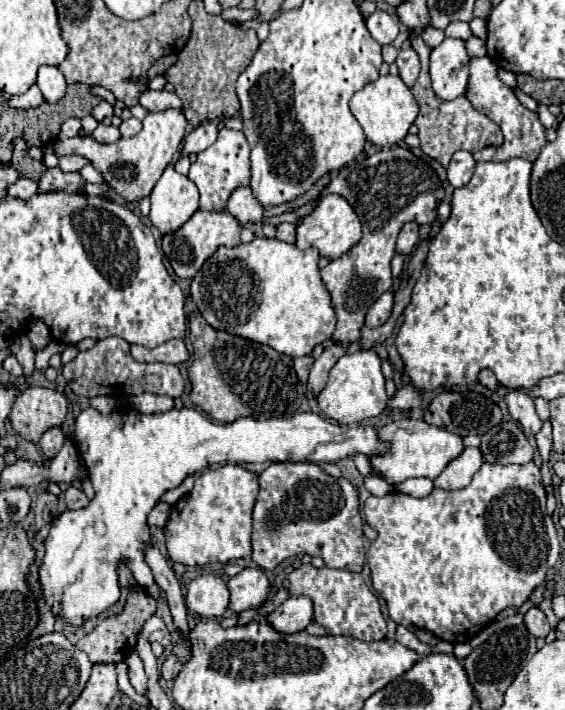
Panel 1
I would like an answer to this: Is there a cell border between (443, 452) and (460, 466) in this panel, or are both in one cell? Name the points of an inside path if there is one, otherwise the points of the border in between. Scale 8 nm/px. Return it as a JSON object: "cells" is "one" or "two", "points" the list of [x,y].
{"cells":"two","points":[[433,480],[455,457],[461,454],[464,448]]}

